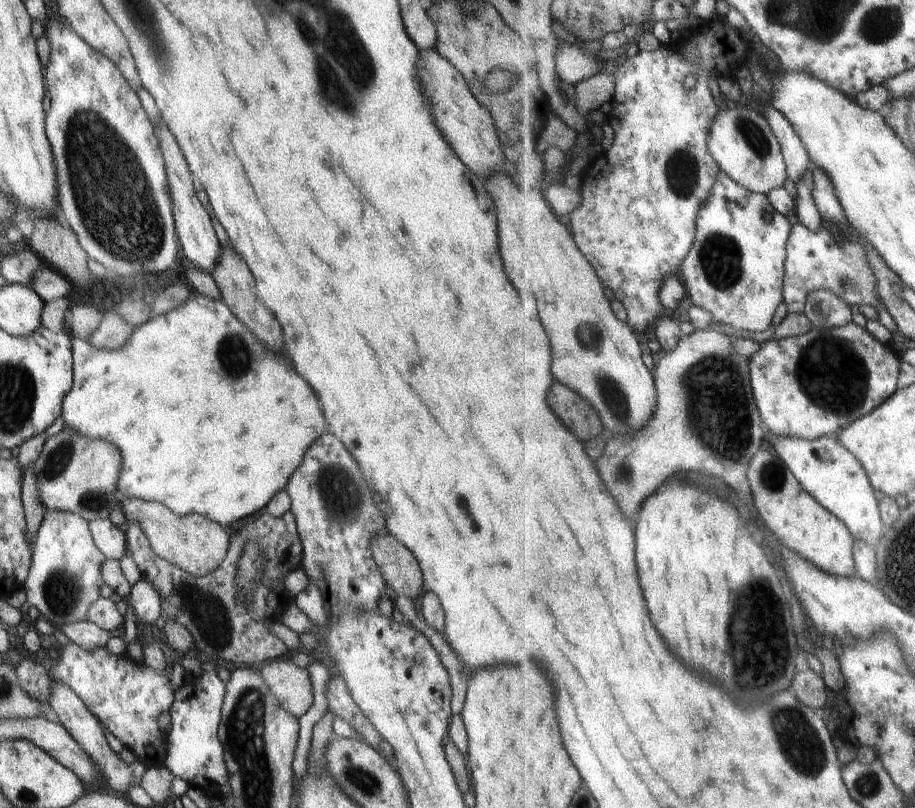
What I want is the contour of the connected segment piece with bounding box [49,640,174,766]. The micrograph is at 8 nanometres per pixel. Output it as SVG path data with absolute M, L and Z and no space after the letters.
M65 640L62 653L49 671L54 681L65 684L82 699L86 708L106 726L110 734L134 752L138 761L146 766L151 764L151 760L154 764L162 764L167 735L160 730L158 716L168 712L174 700L170 677L166 673L159 673L146 666L145 662L139 666L127 652L116 656L106 645L85 649Z

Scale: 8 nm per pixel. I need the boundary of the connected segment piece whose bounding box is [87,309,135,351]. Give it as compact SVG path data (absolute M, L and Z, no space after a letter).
M110 309L103 314L99 327L87 341L99 349L118 350L128 344L134 329L115 309Z

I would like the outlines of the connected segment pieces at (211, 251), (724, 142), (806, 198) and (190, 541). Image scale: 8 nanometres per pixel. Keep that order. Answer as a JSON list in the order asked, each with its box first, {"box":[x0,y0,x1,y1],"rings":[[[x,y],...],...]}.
[{"box":[153,121,223,273],"rings":[[[160,121],[157,125],[154,125],[153,129],[156,138],[159,140],[159,147],[165,162],[167,183],[169,184],[169,193],[172,199],[172,212],[182,252],[194,264],[194,267],[209,273],[209,270],[212,270],[218,264],[223,242],[218,238],[218,232],[214,230],[214,226],[210,222],[208,211],[204,209],[204,206],[196,197],[196,191],[192,184],[192,174],[186,166],[186,160],[182,156],[178,142],[174,140],[174,136],[170,134],[170,130],[166,128],[164,122]]]},{"box":[709,104,789,194],"rings":[[[731,104],[728,109],[718,113],[711,128],[709,147],[721,164],[721,170],[752,192],[768,194],[775,188],[783,187],[788,180],[789,168],[781,141],[758,110]]]},{"box":[797,167,824,231],"rings":[[[810,167],[804,175],[803,181],[797,186],[797,216],[799,223],[804,224],[810,230],[819,231],[824,222],[823,214],[816,202],[814,191],[816,190],[814,167]]]},{"box":[119,497,229,577],"rings":[[[128,497],[121,500],[119,509],[124,513],[127,522],[139,524],[157,555],[192,576],[203,577],[214,572],[228,554],[229,535],[224,531],[224,527],[201,514],[178,516],[159,502]]]}]

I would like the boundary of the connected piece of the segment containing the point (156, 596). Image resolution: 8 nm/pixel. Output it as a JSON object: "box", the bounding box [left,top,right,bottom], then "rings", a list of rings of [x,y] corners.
{"box":[128,578,163,624],"rings":[[[141,578],[136,584],[131,585],[131,594],[128,596],[128,600],[130,606],[134,608],[138,621],[154,624],[163,611],[162,597],[158,588],[149,580]]]}

